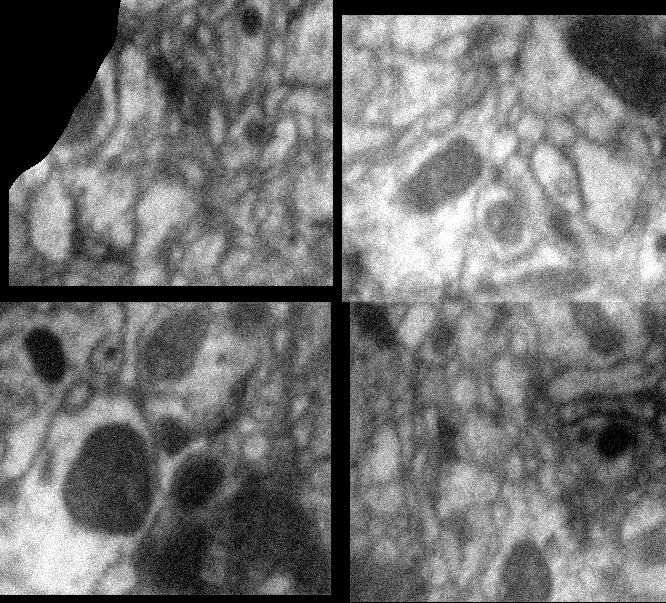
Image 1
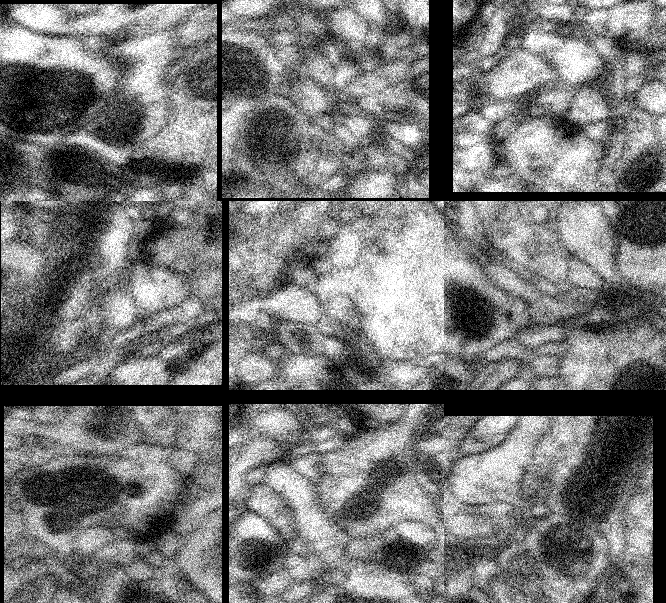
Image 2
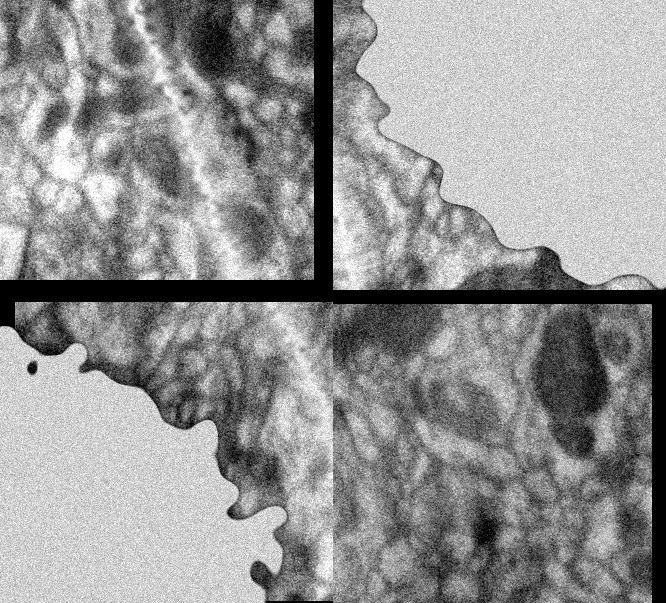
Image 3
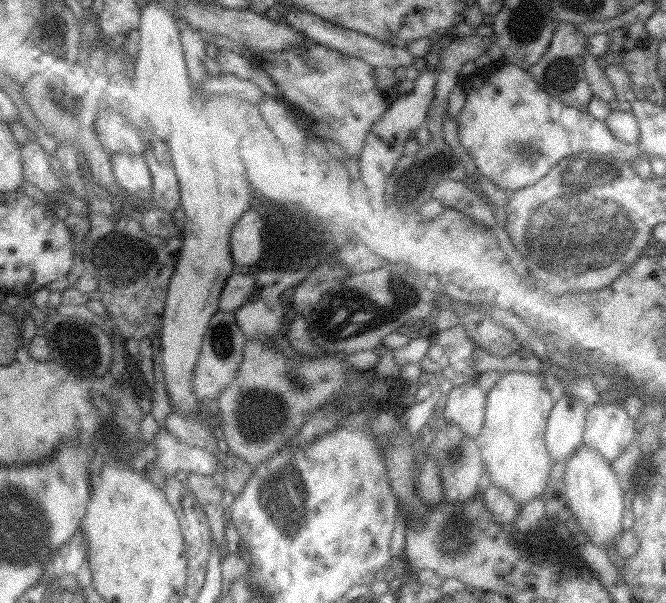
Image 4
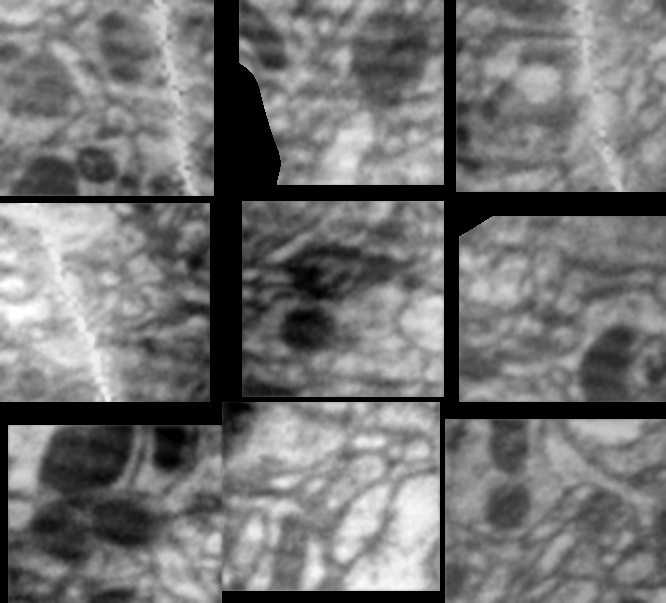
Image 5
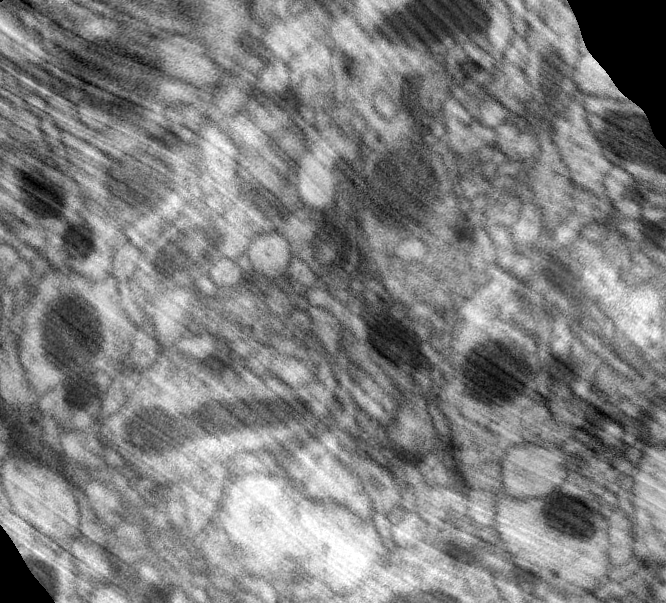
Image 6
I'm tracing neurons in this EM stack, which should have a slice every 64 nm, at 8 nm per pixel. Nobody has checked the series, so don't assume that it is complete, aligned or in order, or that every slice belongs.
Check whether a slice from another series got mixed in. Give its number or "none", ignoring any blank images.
4

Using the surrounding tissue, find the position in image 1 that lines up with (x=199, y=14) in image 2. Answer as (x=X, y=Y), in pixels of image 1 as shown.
(x=98, y=354)

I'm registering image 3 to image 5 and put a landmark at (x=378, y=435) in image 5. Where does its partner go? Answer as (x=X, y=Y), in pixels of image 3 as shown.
(x=428, y=203)

